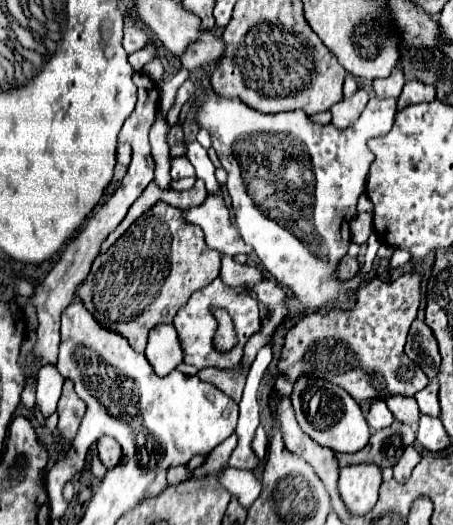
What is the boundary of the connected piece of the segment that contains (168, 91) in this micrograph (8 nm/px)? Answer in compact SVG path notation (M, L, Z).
M182 67L177 71L177 75L175 75L171 81L159 83L159 109L161 109L163 117L167 117L167 113L173 109L177 89L179 89L179 87L183 85L183 81L187 81L187 79L189 79L189 70Z

